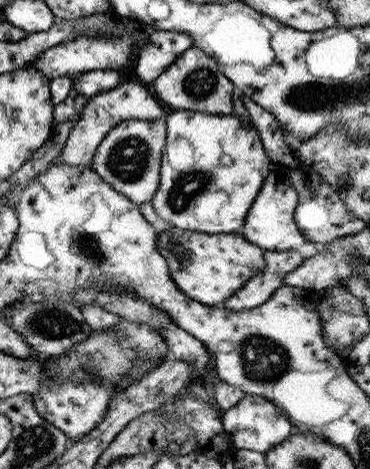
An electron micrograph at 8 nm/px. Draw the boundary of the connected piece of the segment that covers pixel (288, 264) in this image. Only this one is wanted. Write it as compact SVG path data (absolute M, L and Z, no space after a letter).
M290 249L290 251L263 251L263 258L265 259L263 271L256 277L249 279L238 291L225 299L221 307L232 311L242 311L243 309L252 309L262 305L270 297L274 289L284 286L283 277L287 276L297 265L300 265L303 260L294 249Z

